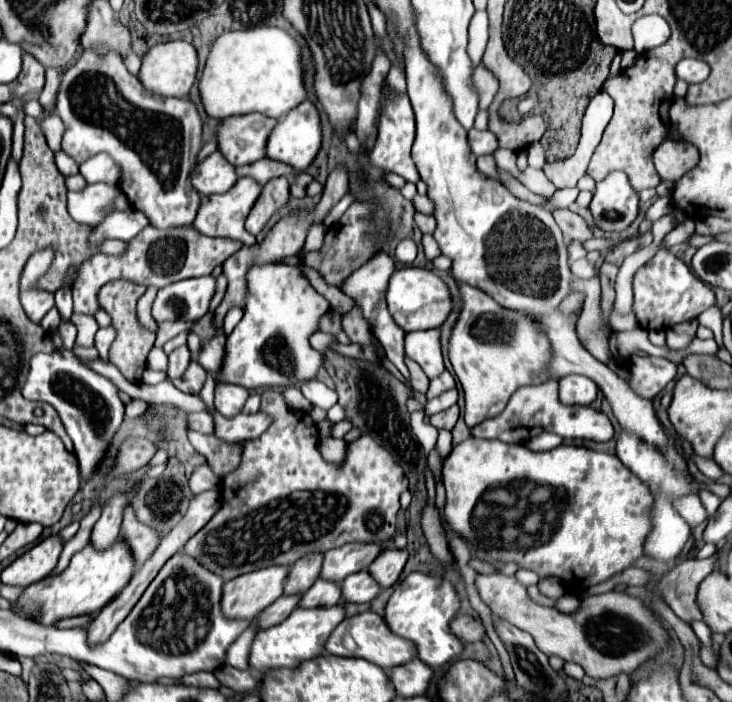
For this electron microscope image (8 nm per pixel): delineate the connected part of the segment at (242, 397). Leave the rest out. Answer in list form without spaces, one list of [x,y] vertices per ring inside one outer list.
[[[220,383],[216,387],[216,411],[224,417],[236,417],[242,413],[242,407],[248,399],[248,389],[238,387],[238,385],[226,385]]]

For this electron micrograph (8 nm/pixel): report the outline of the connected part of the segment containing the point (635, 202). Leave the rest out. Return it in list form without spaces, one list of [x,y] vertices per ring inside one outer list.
[[[614,171],[604,181],[596,183],[590,209],[600,229],[624,231],[638,217],[640,195],[630,185],[626,173]]]

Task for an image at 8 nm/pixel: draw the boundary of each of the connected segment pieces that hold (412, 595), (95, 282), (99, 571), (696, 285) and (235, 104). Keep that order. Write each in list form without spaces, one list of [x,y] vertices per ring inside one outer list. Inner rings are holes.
[[[410,573],[394,589],[386,605],[384,619],[386,623],[390,623],[388,627],[394,633],[418,643],[416,645],[418,657],[432,669],[438,669],[454,663],[464,653],[462,639],[458,639],[450,629],[450,623],[458,611],[460,611],[460,597],[456,587],[448,579],[440,575],[428,575],[428,573]]]
[[[148,225],[144,231],[140,231],[130,243],[124,255],[120,257],[106,257],[106,255],[94,255],[90,261],[86,261],[80,267],[78,279],[72,285],[72,297],[74,297],[74,313],[94,315],[100,305],[96,301],[96,293],[102,285],[116,279],[126,279],[144,287],[166,287],[174,281],[204,277],[214,271],[216,265],[224,263],[232,253],[236,253],[242,247],[240,241],[232,239],[212,239],[206,235],[200,235],[192,225],[160,231]]]
[[[116,539],[116,543],[110,545],[110,549],[94,549],[92,541],[88,541],[88,545],[82,551],[72,555],[70,565],[64,573],[42,579],[26,587],[24,595],[20,597],[20,605],[32,617],[36,617],[40,623],[46,625],[52,625],[54,621],[64,617],[100,611],[108,601],[112,601],[126,587],[126,583],[130,583],[134,575],[134,567],[136,563],[132,551],[128,549],[128,545],[122,543],[122,539]]]
[[[660,249],[634,275],[634,315],[642,329],[666,331],[678,323],[692,321],[716,305],[716,295],[708,283],[702,283],[690,267],[666,249]]]
[[[280,27],[228,31],[212,45],[208,65],[204,67],[200,81],[200,97],[206,113],[216,119],[254,111],[280,119],[308,97],[304,85],[302,47]]]

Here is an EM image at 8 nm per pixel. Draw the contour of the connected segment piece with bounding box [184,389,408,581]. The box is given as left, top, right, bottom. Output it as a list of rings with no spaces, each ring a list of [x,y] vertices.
[[[278,389],[262,391],[260,409],[274,417],[272,427],[260,439],[244,443],[238,471],[222,481],[220,511],[186,543],[184,551],[228,581],[270,565],[294,565],[308,553],[326,553],[352,541],[390,541],[396,531],[398,497],[408,487],[408,479],[392,455],[370,435],[360,435],[348,445],[342,465],[328,463],[318,451],[318,429],[312,417],[304,411],[288,409]]]

